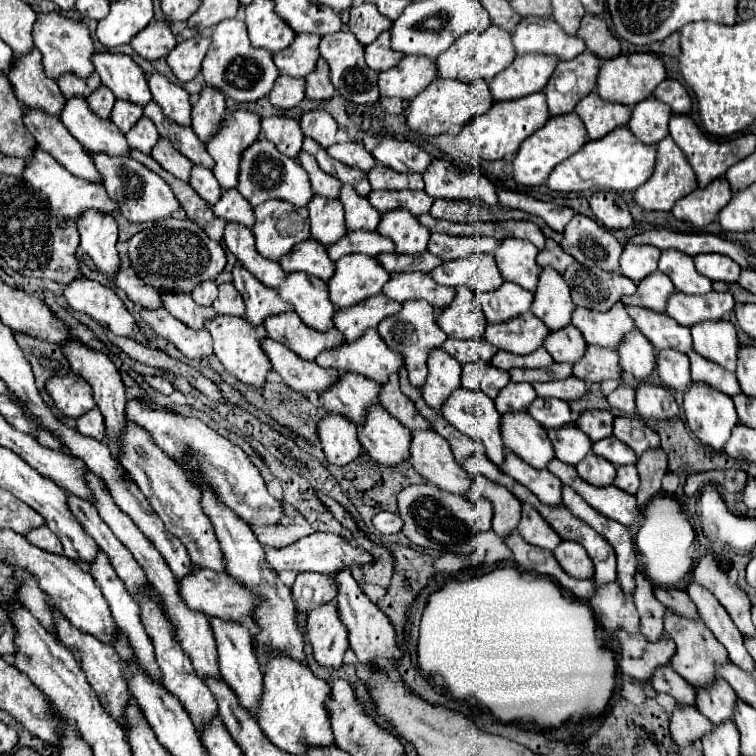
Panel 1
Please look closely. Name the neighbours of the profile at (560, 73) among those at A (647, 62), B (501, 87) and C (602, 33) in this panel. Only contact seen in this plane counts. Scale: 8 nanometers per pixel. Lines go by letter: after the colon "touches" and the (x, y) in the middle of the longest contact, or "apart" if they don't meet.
A: touches (597, 75)
B: touches (550, 75)
C: touches (594, 54)

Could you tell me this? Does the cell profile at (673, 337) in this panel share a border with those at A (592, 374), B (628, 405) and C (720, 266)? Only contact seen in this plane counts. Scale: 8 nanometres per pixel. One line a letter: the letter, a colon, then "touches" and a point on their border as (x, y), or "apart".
A: apart
B: apart
C: apart

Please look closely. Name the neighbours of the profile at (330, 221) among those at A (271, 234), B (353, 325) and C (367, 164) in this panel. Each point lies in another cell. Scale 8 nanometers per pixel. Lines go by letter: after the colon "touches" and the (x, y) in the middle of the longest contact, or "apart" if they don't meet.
A: touches (309, 223)
B: apart
C: apart

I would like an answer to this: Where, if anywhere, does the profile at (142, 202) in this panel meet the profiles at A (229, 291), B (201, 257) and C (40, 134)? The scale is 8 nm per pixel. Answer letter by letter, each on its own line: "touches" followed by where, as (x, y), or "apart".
A: apart
B: touches (163, 221)
C: touches (96, 168)

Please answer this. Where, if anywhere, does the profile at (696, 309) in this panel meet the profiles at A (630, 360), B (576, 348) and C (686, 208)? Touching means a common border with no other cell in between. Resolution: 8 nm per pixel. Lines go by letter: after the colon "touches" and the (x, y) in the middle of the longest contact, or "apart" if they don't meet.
A: apart
B: apart
C: apart

